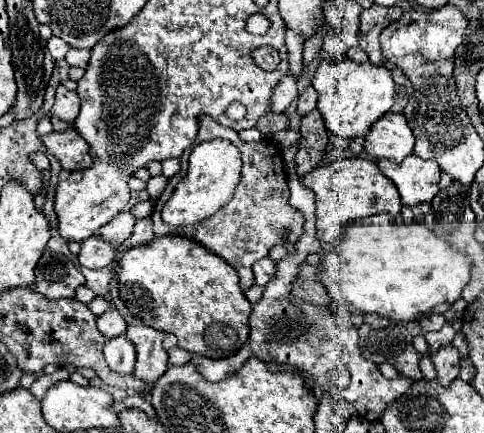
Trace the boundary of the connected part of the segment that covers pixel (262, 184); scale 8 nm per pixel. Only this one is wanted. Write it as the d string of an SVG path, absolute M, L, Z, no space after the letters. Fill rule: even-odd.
M203 116L195 144L213 140L217 136L233 142L243 154L243 172L241 172L241 182L237 186L235 198L227 206L223 206L217 214L213 214L213 218L207 218L205 222L199 222L197 226L185 226L181 230L173 230L173 226L165 226L165 222L161 220L161 208L165 204L165 200L169 198L169 190L167 190L163 194L163 198L155 204L155 210L151 216L153 232L155 232L155 236L183 236L183 238L189 238L189 240L205 246L207 250L211 250L213 254L217 254L219 258L223 258L229 266L233 266L237 270L239 280L241 280L239 282L241 290L247 290L249 286L253 286L251 266L257 260L265 258L275 244L285 242L285 238L281 236L283 228L289 228L289 232L293 232L293 242L297 244L297 240L303 234L305 216L289 204L287 172L283 166L281 150L273 140L243 142L235 130L213 122L209 116Z

